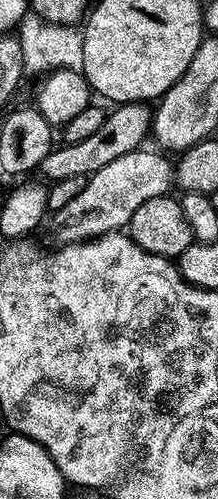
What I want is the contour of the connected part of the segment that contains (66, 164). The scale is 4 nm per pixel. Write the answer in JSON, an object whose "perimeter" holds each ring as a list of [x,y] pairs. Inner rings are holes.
{"perimeter":[[[127,102],[116,105],[102,122],[101,128],[93,132],[93,136],[88,136],[78,144],[59,144],[52,148],[49,156],[41,160],[37,171],[38,177],[48,183],[60,182],[69,176],[81,176],[86,179],[105,168],[105,164],[109,164],[110,161],[140,149],[144,145],[145,136],[148,137],[150,133],[151,116],[152,111],[146,103]]]}

